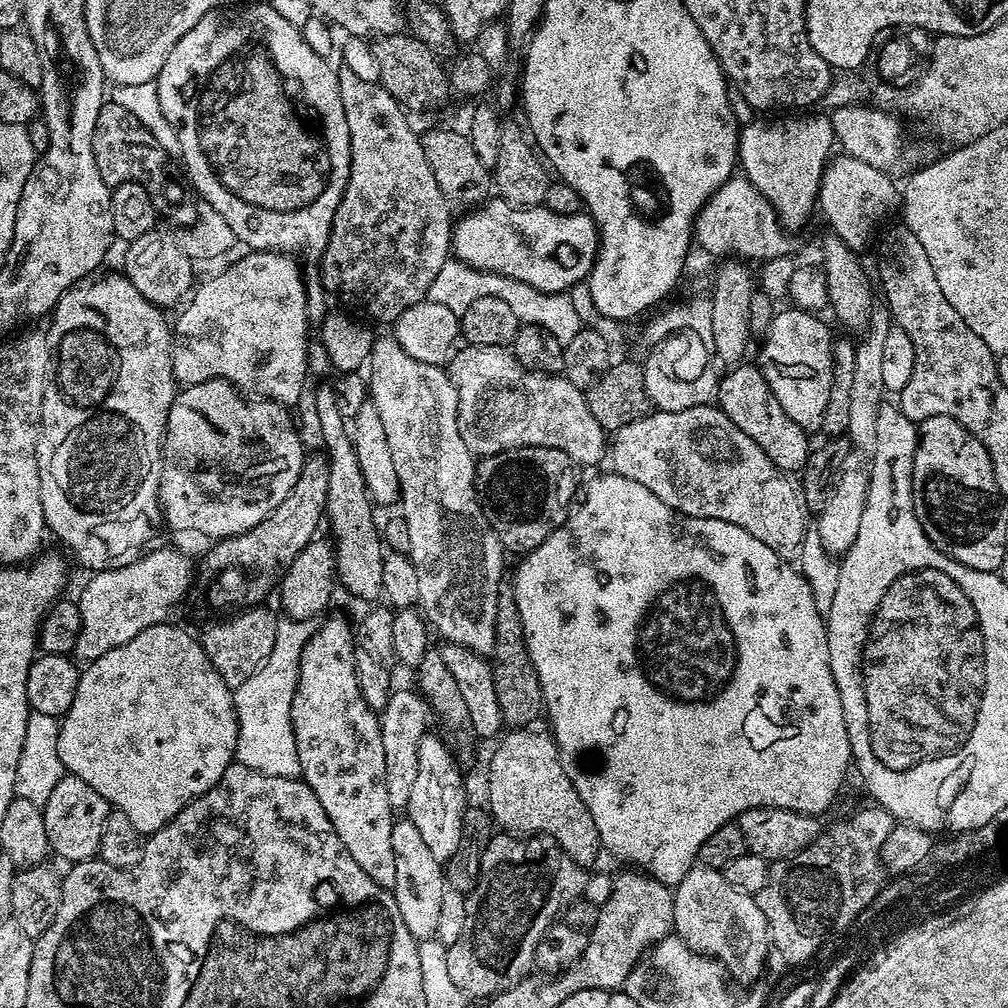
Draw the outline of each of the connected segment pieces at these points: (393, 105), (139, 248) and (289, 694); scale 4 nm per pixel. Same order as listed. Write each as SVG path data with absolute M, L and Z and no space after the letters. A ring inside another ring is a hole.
M341 67L338 72L338 88L342 94L342 106L346 111L346 126L350 130L350 178L347 179L346 190L343 192L342 201L338 204L338 210L334 214L334 222L331 226L331 236L327 240L326 250L320 259L318 268L321 284L327 293L334 292L344 303L354 306L370 317L380 321L395 323L402 313L412 305L427 299L428 290L439 274L442 266L448 261L451 255L452 230L454 227L454 215L452 216L452 206L448 203L445 195L442 194L441 187L438 186L437 176L430 168L429 159L426 158L424 143L421 135L412 128L408 120L407 111L398 103L378 82L365 82L363 78L358 78L350 69Z
M155 227L146 234L127 241L125 248L128 249L124 252L122 272L136 287L138 294L145 296L157 308L168 310L171 304L178 303L177 305L179 305L193 291L192 268L194 268L194 262L182 250L179 239L175 235L172 237L170 233L160 231L159 227Z
M280 618L276 621L274 650L270 658L242 686L234 689L236 717L238 718L238 742L235 763L250 766L262 774L275 776L300 776L298 746L294 742L294 726L290 718L290 706L294 702L294 690L298 686L298 670L302 650L312 637L313 625L306 620Z

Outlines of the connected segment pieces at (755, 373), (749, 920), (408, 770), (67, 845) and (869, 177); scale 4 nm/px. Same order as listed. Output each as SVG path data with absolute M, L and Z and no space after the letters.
M741 362L727 369L725 376L721 375L716 390L716 400L721 412L727 414L730 422L742 430L766 454L768 461L779 468L781 472L789 474L799 473L803 468L810 451L809 433L798 426L770 390L764 378L764 373L748 362Z
M693 866L682 882L675 885L672 901L675 935L690 950L717 960L733 981L744 984L740 986L755 985L752 983L766 971L770 949L768 919L762 914L755 895L732 886L721 869Z
M397 687L393 691L392 696L386 702L384 711L379 713L380 729L382 730L382 750L386 754L386 794L390 794L390 802L393 809L407 809L408 799L410 798L410 790L414 787L414 778L418 778L418 742L422 742L422 738L429 731L428 716L430 717L430 709L423 696L419 691L408 688Z
M64 775L54 786L50 798L42 805L46 822L46 838L49 849L55 855L70 861L91 860L99 853L102 842L102 826L106 826L106 818L110 806L98 790L86 786L82 778Z
M840 154L829 159L821 174L818 212L820 210L825 222L832 227L829 228L831 235L842 238L842 242L846 242L846 246L853 250L861 250L860 248L866 247L868 243L869 247L878 229L885 223L883 220L887 218L888 211L895 204L897 207L898 188L892 183L892 176L868 166L858 158Z

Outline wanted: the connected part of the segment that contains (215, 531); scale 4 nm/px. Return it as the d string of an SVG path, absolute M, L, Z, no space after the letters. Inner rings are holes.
M207 380L204 383L190 384L181 387L177 391L174 402L168 411L168 421L164 427L164 438L162 441L162 451L160 461L162 470L160 471L160 506L162 509L162 520L165 525L169 524L176 532L201 532L204 536L216 536L212 538L227 538L237 536L262 522L277 508L290 494L290 490L298 482L298 474L304 465L306 449L303 439L298 431L297 425L288 417L289 409L283 404L278 404L274 400L263 398L249 398L241 392L236 385L229 380Z

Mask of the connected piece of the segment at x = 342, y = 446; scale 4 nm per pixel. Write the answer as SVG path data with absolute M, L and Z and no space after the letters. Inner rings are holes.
M331 383L324 384L315 389L315 394L323 449L331 464L325 519L334 536L332 545L336 552L335 575L339 585L341 582L352 595L362 600L374 600L383 595L382 566L385 555L378 524L375 524L372 516L372 501L365 486L347 421L338 411L335 387Z

